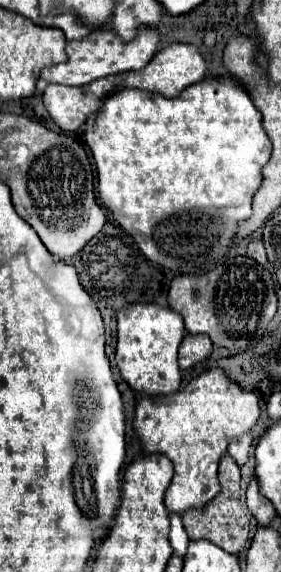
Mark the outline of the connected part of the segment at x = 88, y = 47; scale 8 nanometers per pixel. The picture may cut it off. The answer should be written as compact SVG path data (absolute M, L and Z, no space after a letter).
M139 30L135 40L129 44L123 44L121 38L115 32L93 32L81 42L67 42L67 56L69 60L57 66L49 66L41 70L41 78L49 84L67 84L67 86L83 86L89 84L97 78L111 76L117 72L129 72L129 70L139 70L147 66L147 62L155 56L157 52L157 42L159 34L157 30Z

